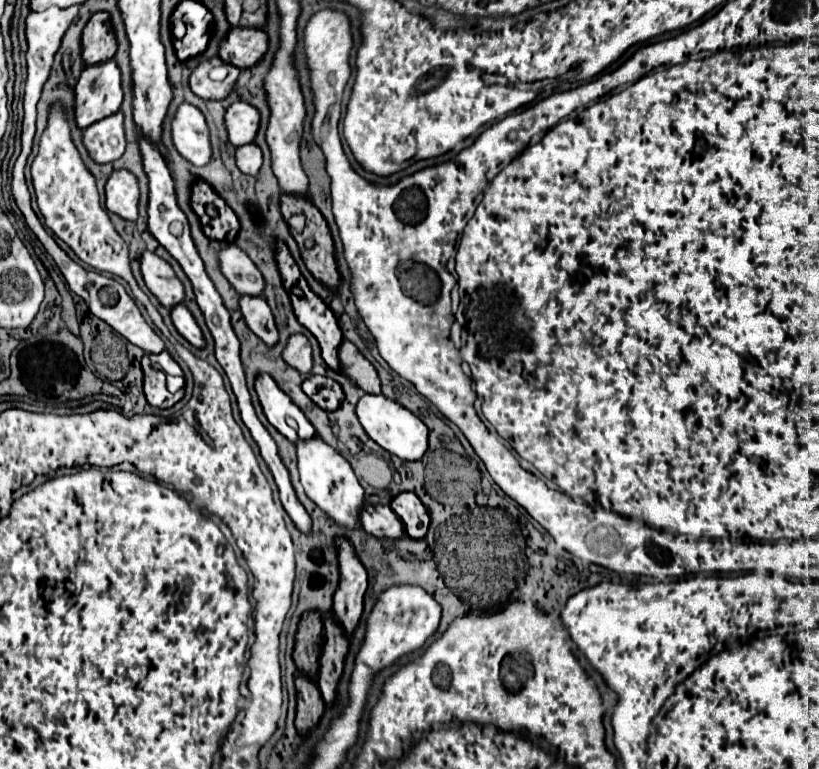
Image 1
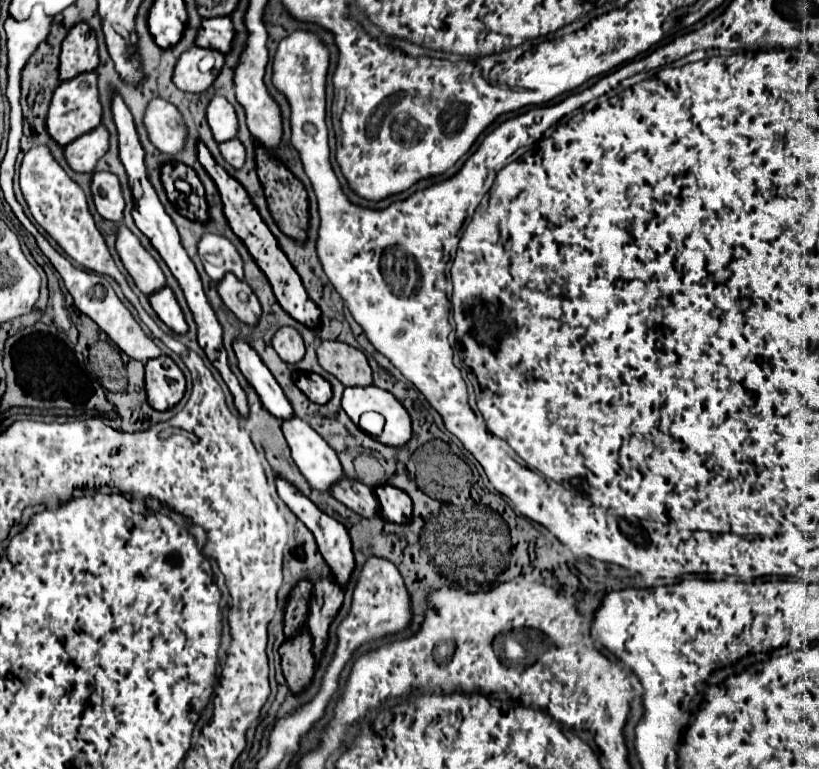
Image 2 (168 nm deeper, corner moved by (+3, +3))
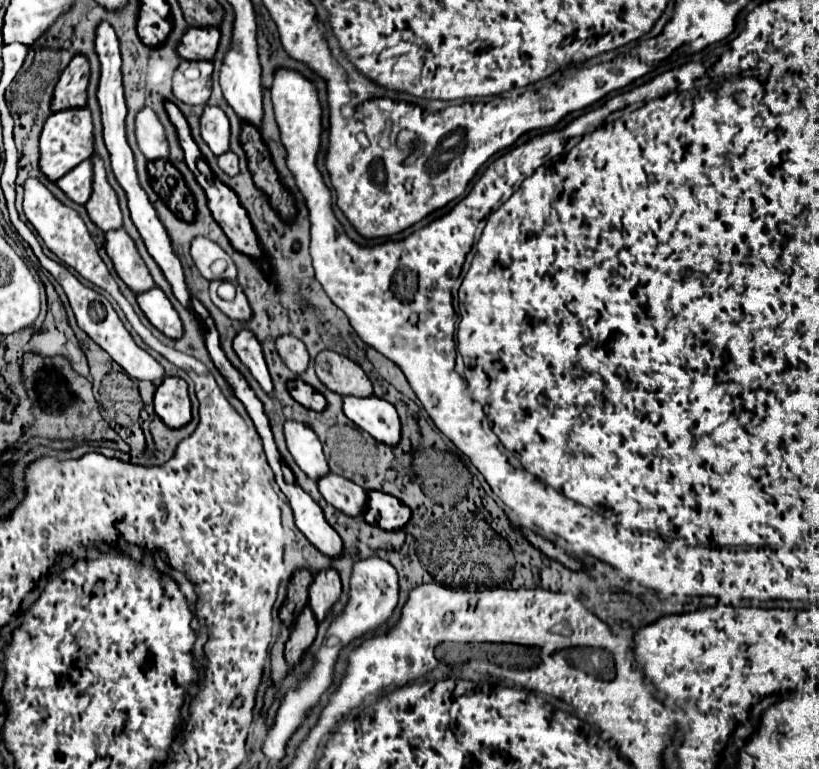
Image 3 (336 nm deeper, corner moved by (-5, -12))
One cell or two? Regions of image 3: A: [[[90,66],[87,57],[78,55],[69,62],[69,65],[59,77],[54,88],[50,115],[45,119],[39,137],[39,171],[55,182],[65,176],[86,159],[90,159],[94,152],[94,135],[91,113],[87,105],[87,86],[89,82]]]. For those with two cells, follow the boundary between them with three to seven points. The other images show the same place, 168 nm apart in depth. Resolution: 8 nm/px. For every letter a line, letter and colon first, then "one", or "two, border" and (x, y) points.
A: two, border (85, 107), (70, 107), (50, 113)

